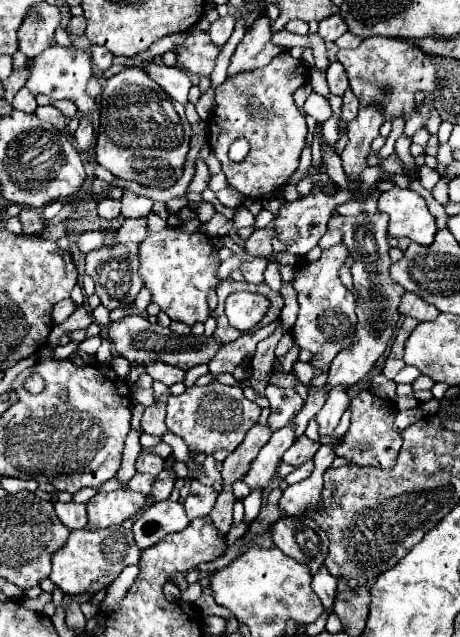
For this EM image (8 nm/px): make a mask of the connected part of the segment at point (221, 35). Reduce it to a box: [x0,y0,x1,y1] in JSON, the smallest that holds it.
[209,16,235,48]

